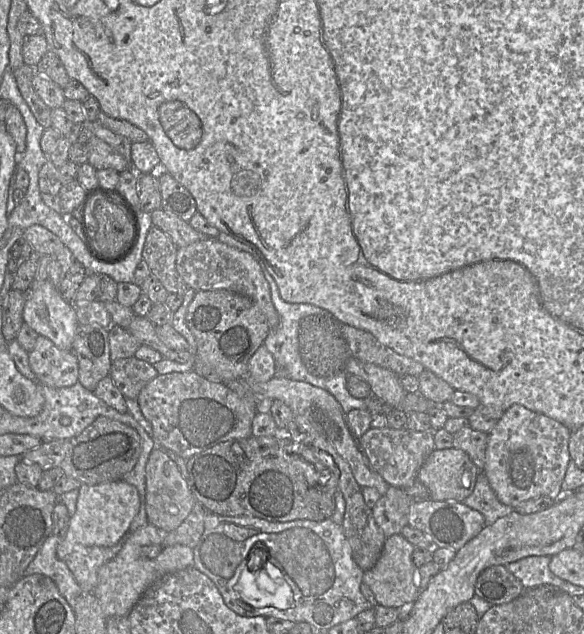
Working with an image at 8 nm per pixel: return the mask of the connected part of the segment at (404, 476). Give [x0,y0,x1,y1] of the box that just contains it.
[359,428,434,489]

